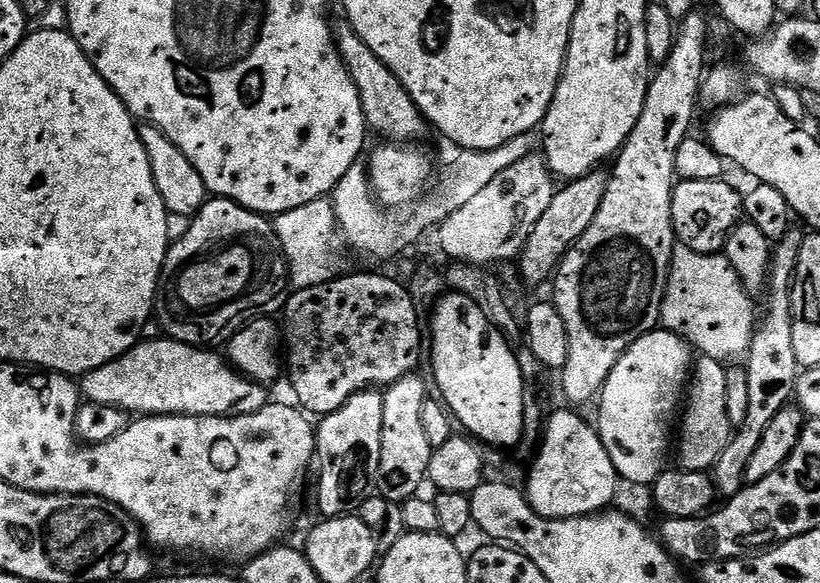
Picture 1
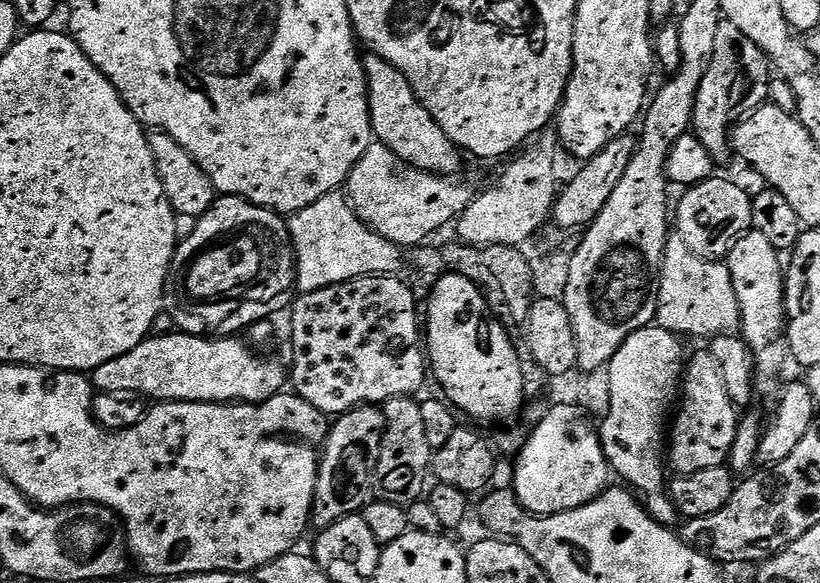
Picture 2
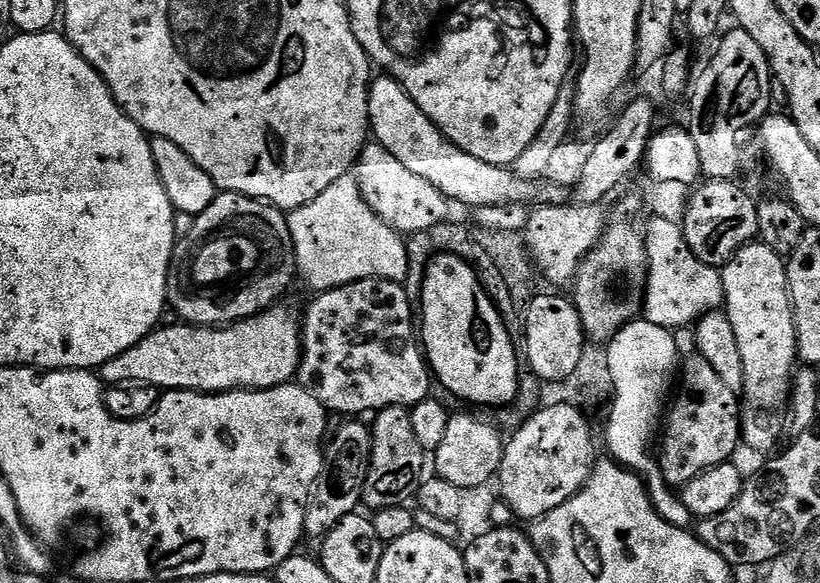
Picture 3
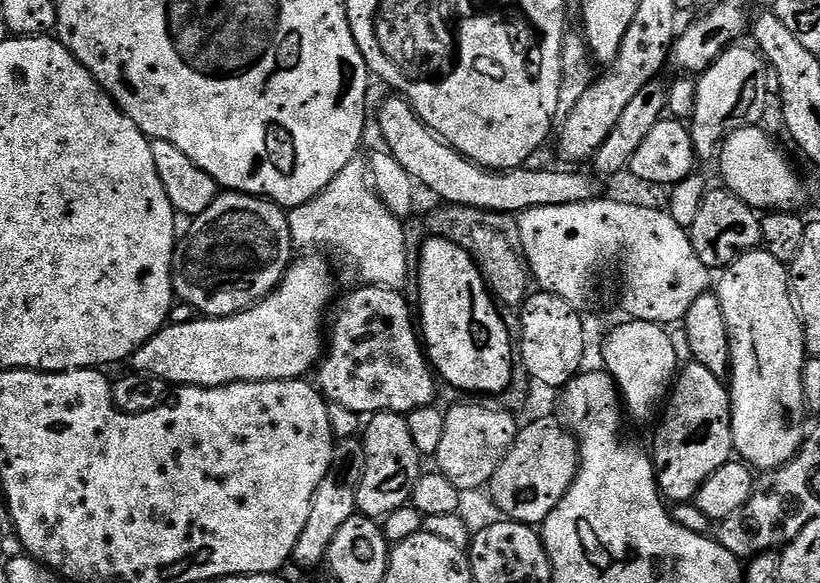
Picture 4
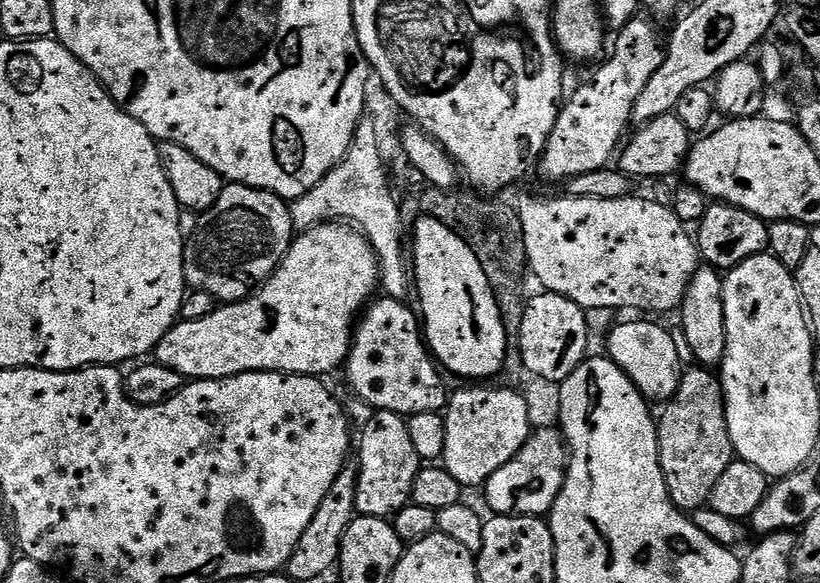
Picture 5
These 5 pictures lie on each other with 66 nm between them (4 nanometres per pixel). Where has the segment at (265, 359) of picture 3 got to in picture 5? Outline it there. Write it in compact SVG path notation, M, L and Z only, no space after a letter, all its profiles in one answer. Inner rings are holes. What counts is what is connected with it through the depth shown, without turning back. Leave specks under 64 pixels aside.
M329 222L327 224L315 224L313 228L303 229L293 239L288 252L282 258L280 265L272 271L272 277L265 280L253 291L251 296L245 300L238 300L234 304L224 304L216 306L213 312L208 312L205 316L200 316L197 320L181 319L174 325L158 342L154 350L155 363L166 366L174 370L178 375L187 378L189 381L194 380L221 380L237 376L243 372L287 372L290 376L315 376L317 378L327 377L327 372L332 372L336 367L343 365L348 356L348 350L352 345L354 335L354 325L358 317L363 313L366 305L373 299L372 291L378 288L380 284L380 267L376 263L376 253L368 245L368 240L361 236L355 227L349 226L344 222Z

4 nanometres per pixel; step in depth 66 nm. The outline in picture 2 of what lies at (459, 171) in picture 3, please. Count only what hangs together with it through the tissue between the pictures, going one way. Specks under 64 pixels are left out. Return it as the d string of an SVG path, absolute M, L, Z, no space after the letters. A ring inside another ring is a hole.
M365 55L363 62L364 77L368 80L368 109L373 137L387 146L409 169L455 177L460 168L461 149L445 134L442 126L438 126L430 110L422 106L408 79L381 56Z

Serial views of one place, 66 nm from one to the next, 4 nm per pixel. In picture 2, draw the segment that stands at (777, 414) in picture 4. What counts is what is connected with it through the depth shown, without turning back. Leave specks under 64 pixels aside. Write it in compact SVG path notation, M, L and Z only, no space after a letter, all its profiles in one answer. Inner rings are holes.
M755 230L748 232L728 251L726 263L730 278L734 282L734 294L740 307L740 328L742 339L752 350L768 348L786 332L786 313L784 311L785 265L781 253L777 252L762 234Z

